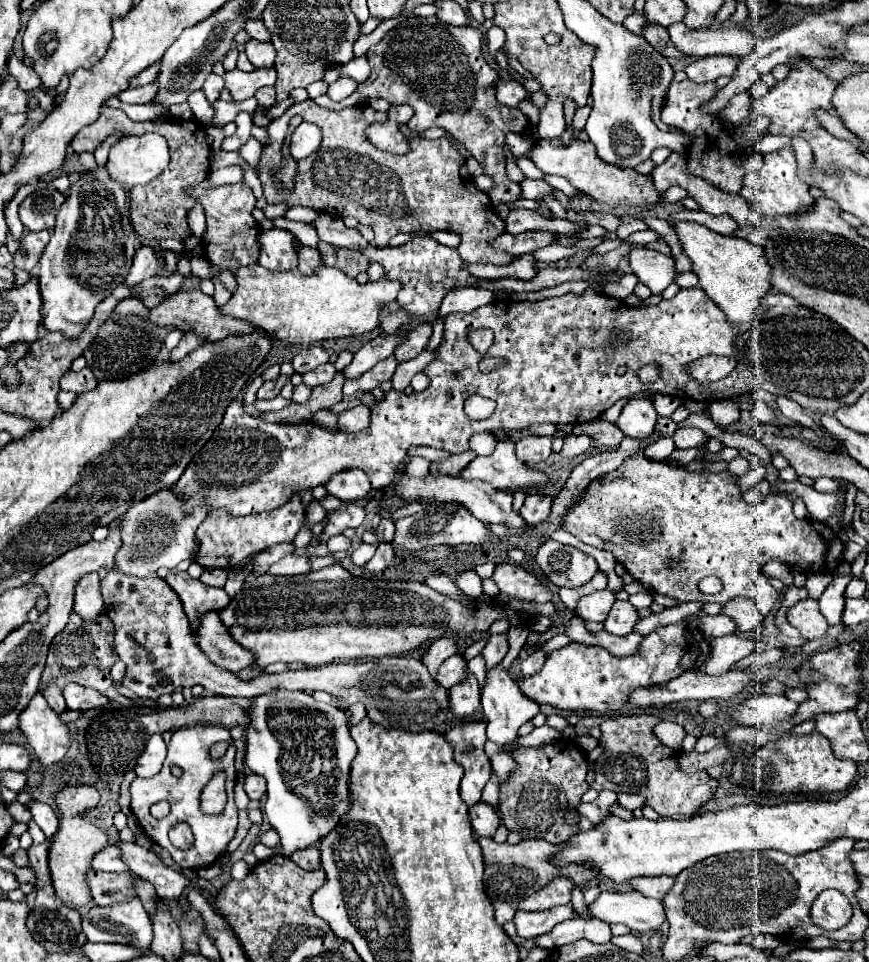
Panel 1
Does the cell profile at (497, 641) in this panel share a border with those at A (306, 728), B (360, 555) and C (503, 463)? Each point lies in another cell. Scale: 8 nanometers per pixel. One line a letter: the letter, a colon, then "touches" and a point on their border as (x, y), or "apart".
A: apart
B: apart
C: apart

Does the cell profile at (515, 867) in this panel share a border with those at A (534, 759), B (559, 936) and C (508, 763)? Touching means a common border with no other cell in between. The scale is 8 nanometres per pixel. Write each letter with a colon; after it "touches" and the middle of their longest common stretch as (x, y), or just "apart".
A: touches (541, 839)
B: apart
C: apart

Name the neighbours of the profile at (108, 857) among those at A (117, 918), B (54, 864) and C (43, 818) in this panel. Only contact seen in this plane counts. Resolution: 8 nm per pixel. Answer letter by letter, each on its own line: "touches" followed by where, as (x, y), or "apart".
A: apart
B: touches (96, 853)
C: apart

